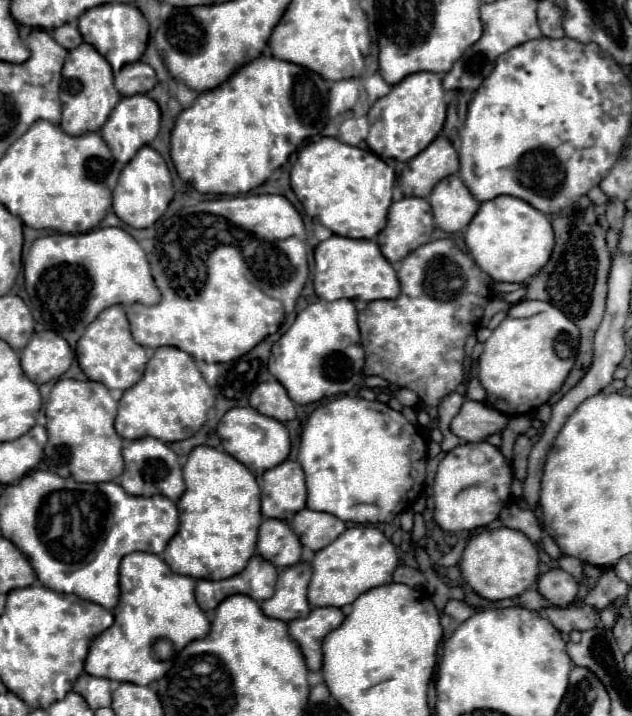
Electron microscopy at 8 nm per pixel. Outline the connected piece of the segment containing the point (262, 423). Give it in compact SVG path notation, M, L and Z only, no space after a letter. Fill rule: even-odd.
M250 406L228 410L218 424L218 434L222 438L224 450L254 474L264 474L264 470L278 466L288 458L290 452L290 436L286 426L276 422L276 418L268 418L258 410L252 410Z

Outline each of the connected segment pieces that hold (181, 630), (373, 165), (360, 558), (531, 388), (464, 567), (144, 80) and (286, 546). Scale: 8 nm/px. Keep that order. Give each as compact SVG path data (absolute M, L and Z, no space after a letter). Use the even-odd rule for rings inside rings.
M132 552L132 554L124 556L120 562L120 590L122 590L120 602L114 608L114 624L106 632L102 632L100 636L96 636L92 640L92 646L90 646L90 652L86 658L86 672L92 676L108 678L108 680L132 682L132 684L146 686L146 684L162 678L162 676L156 676L156 658L152 656L154 640L168 638L176 646L176 650L182 650L188 642L204 638L208 634L210 620L200 610L200 606L196 606L194 578L188 578L188 576L168 570L166 562L156 554Z
M320 138L304 146L290 172L292 190L307 215L318 217L322 226L346 238L374 238L386 226L394 180L394 170L374 152L360 150L336 138Z
M374 526L346 528L336 542L318 550L312 560L312 580L308 586L308 600L312 606L336 606L352 604L364 590L392 582L392 574L398 566L396 546Z
M522 300L514 304L508 316L484 342L484 352L478 358L478 378L486 388L486 402L506 416L530 414L560 390L568 372L574 366L578 346L578 326L566 318L556 306L540 300ZM554 344L568 344L570 356L560 358Z
M506 526L496 530L484 530L478 536L470 538L460 560L460 572L464 582L486 600L520 596L536 582L538 566L540 556L536 546L524 534L520 534L520 530L512 530Z
M132 62L120 70L120 74L114 80L116 90L122 96L132 94L146 94L156 84L156 74L146 62Z
M266 518L260 524L258 552L274 566L286 568L300 562L302 544L286 522L280 522L276 518Z

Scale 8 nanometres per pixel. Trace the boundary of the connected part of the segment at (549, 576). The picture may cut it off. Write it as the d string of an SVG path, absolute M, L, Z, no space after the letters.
M552 568L538 578L538 592L556 606L568 606L578 596L578 582L562 568Z

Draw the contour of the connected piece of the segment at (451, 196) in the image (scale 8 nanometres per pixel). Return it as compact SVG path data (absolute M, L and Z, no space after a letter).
M458 174L442 178L428 200L434 212L434 222L444 232L458 232L466 228L480 206Z

